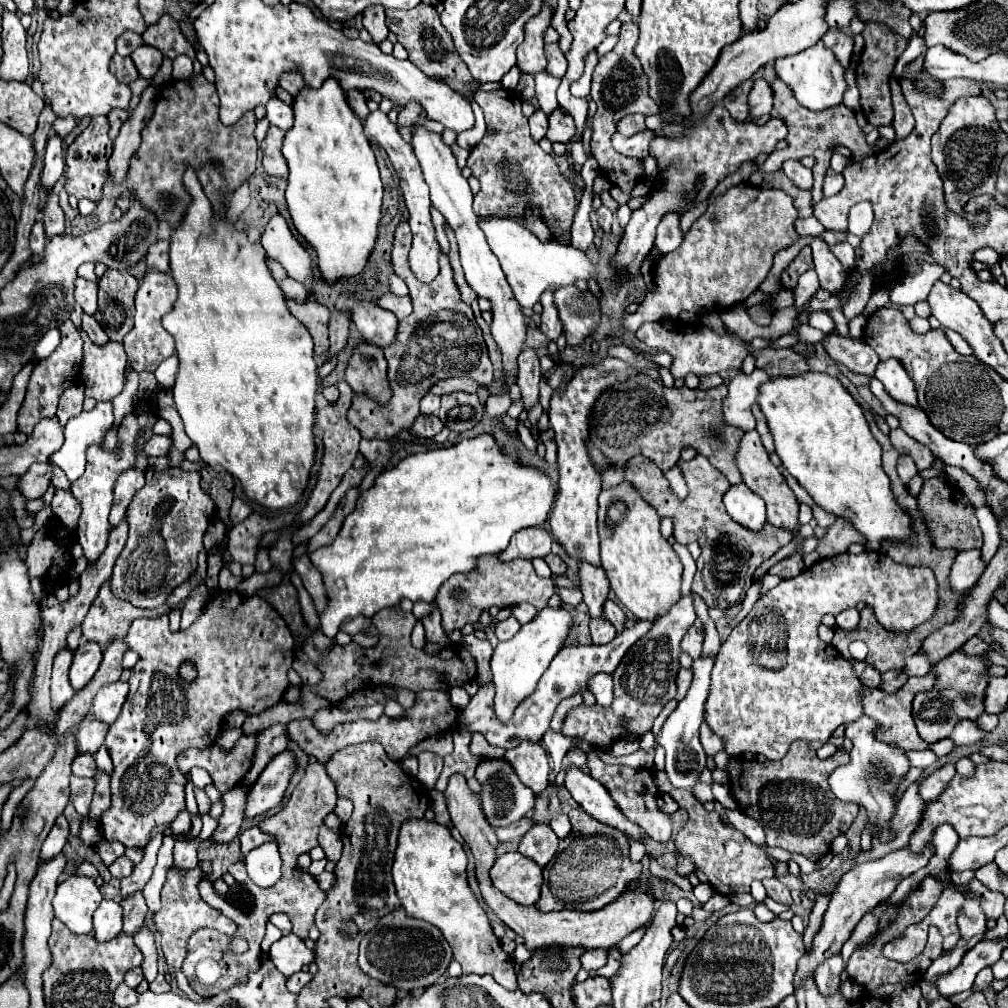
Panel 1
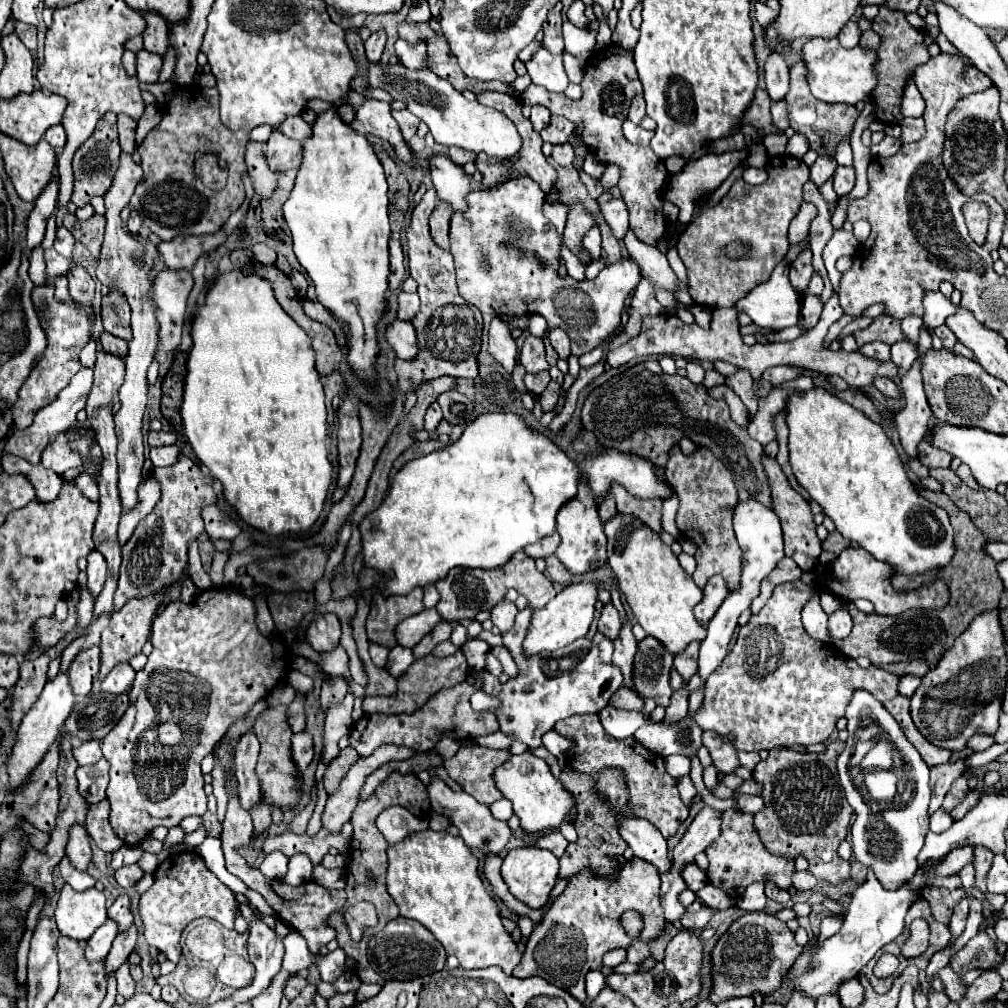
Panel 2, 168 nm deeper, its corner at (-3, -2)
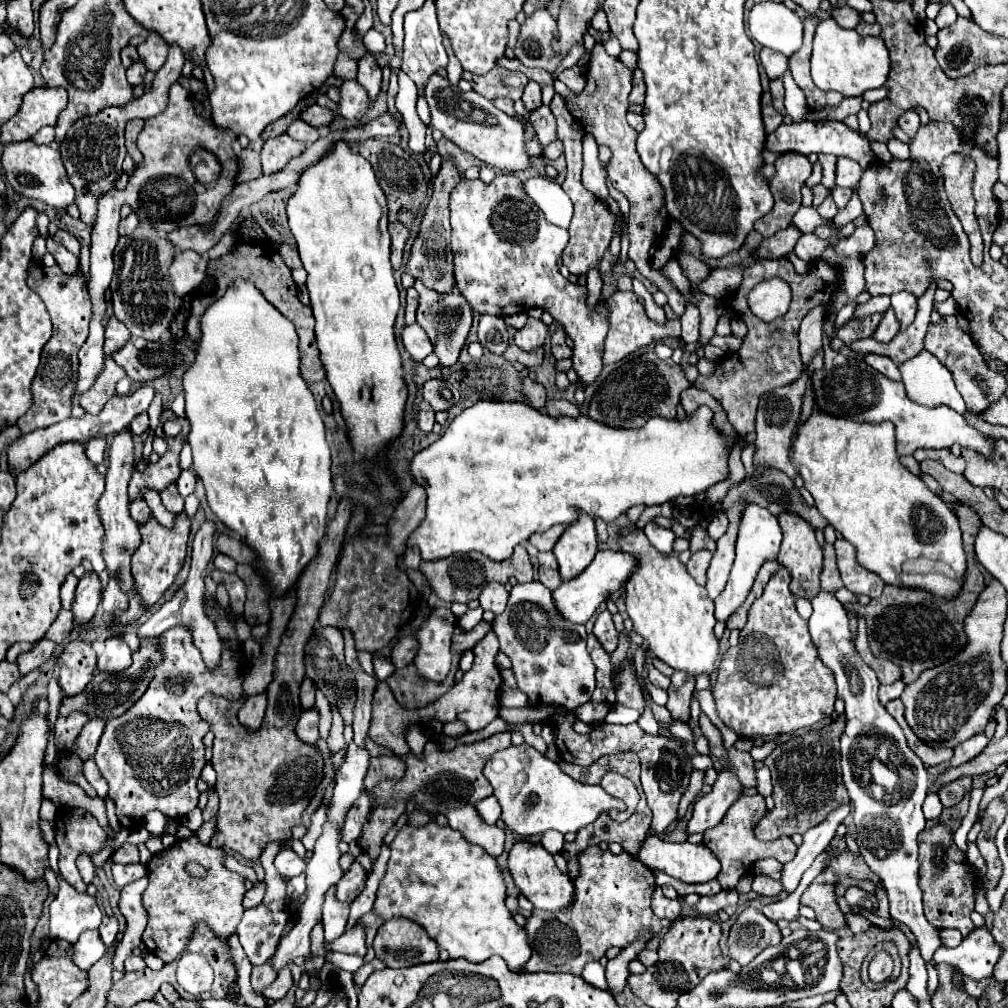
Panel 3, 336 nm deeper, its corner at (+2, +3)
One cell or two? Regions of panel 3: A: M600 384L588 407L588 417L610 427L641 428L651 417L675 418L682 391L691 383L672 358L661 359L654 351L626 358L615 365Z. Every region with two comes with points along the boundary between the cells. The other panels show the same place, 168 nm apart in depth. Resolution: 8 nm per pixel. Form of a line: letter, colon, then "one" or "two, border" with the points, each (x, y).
A: one

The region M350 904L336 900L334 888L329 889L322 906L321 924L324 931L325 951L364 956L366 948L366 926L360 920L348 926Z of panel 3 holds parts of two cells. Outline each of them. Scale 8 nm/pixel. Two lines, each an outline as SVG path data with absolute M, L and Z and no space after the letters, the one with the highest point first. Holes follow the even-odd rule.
M334 888L327 891L322 906L322 920L320 922L323 926L324 940L335 940L345 934L345 930L348 928L350 910L350 904L336 900Z
M360 920L354 922L353 926L348 926L345 934L335 940L324 940L323 948L325 951L341 952L364 956L366 948L366 926Z

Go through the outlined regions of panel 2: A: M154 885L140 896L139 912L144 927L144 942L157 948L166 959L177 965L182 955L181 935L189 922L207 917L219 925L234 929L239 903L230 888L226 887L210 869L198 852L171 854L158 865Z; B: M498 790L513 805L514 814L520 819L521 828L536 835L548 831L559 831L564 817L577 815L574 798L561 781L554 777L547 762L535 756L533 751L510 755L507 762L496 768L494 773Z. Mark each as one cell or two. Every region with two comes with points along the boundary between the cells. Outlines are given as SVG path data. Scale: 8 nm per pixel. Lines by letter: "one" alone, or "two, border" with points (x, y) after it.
A: one
B: one

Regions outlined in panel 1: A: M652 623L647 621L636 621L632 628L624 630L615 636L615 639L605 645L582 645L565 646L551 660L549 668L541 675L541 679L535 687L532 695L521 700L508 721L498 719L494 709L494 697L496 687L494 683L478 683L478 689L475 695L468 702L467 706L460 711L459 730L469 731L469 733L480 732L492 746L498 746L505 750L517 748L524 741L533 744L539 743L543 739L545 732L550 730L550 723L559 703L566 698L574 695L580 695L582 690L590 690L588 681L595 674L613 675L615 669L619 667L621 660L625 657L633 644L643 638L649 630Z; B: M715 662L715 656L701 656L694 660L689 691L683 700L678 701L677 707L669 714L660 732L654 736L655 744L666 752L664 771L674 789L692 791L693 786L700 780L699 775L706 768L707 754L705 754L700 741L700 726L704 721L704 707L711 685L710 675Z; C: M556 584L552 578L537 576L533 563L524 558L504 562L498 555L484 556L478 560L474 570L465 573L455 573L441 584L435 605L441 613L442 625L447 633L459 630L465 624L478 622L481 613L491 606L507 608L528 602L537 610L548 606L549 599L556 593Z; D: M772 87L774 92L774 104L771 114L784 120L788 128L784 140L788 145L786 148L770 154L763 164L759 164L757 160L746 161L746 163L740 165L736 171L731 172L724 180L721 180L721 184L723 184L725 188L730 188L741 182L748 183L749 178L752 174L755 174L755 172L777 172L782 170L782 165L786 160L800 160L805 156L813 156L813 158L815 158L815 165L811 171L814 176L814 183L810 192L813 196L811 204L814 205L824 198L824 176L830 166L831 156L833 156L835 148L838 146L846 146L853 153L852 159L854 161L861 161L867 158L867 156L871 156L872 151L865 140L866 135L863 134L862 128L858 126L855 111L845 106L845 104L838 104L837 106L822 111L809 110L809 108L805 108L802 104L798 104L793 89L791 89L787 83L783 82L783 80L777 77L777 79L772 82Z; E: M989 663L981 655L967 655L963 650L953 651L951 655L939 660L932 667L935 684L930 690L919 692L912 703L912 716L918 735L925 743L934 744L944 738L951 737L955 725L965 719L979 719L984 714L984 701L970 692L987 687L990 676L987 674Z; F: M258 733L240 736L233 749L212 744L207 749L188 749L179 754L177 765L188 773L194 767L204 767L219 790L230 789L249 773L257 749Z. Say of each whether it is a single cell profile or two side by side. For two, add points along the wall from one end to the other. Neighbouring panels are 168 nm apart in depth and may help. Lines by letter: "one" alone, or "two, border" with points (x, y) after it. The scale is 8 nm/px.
A: one
B: one
C: one
D: one
E: one
F: one

